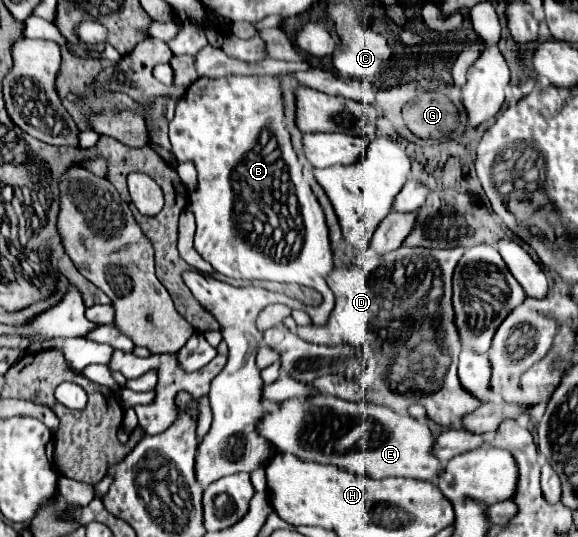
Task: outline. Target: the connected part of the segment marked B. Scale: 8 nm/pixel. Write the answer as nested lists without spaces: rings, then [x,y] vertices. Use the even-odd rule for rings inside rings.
[[[232,74],[232,76],[222,76],[216,80],[210,78],[198,78],[194,84],[188,86],[186,94],[178,100],[178,108],[176,108],[176,116],[168,126],[168,136],[170,136],[170,144],[174,150],[174,156],[178,162],[186,162],[192,160],[198,172],[198,188],[196,192],[192,192],[192,196],[188,198],[188,210],[194,214],[196,218],[196,234],[194,234],[194,248],[196,252],[200,252],[200,256],[204,260],[208,260],[216,272],[228,276],[228,278],[236,278],[236,280],[272,280],[272,282],[282,282],[282,284],[300,284],[300,286],[312,286],[322,294],[322,304],[318,306],[306,306],[302,302],[298,302],[298,308],[304,310],[314,324],[324,324],[330,310],[334,308],[334,296],[330,292],[330,288],[326,286],[326,276],[332,272],[334,262],[332,262],[332,248],[330,248],[330,238],[328,238],[328,226],[324,220],[324,212],[320,202],[316,200],[312,188],[308,186],[304,174],[302,174],[302,166],[298,156],[294,154],[294,148],[286,136],[288,128],[284,122],[284,102],[282,102],[282,84],[276,76],[240,76],[240,74]]]

